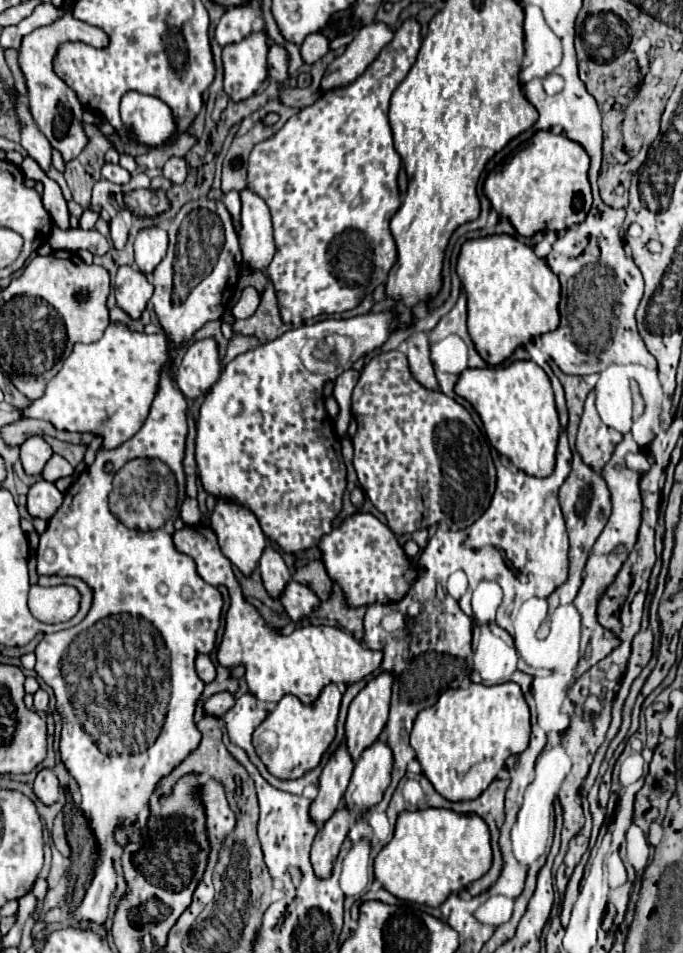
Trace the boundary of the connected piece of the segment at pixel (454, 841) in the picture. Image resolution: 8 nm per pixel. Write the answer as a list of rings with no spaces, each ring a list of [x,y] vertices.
[[[446,808],[400,812],[394,838],[378,852],[374,874],[400,900],[440,906],[452,892],[482,878],[492,864],[490,832],[478,814],[456,814]]]

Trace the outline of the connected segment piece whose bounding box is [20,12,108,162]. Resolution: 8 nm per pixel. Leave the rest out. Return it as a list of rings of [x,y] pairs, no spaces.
[[[66,12],[62,18],[58,18],[50,26],[42,26],[42,28],[34,30],[32,34],[28,34],[20,46],[20,66],[26,76],[26,84],[28,84],[28,104],[30,104],[32,116],[34,116],[38,128],[42,130],[42,134],[52,144],[52,148],[62,154],[64,162],[74,160],[88,142],[88,138],[82,130],[84,108],[80,106],[76,92],[70,90],[66,86],[66,82],[54,74],[54,68],[52,68],[52,60],[58,50],[58,44],[68,42],[68,40],[80,40],[80,42],[92,44],[96,48],[104,48],[108,44],[108,36],[100,28],[80,22],[72,16],[72,12]]]

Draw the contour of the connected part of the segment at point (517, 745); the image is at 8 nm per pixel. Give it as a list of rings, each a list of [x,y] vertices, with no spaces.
[[[472,682],[466,688],[446,690],[432,708],[418,714],[410,734],[424,776],[450,802],[478,798],[504,768],[506,758],[528,748],[528,740],[530,710],[514,682],[498,686]]]

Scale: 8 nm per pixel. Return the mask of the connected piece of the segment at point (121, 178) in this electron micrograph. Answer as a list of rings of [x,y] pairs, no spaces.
[[[104,164],[104,168],[102,168],[102,178],[110,180],[110,182],[114,182],[114,184],[126,184],[126,182],[130,182],[130,172],[124,170],[124,168],[118,166],[118,164]]]

